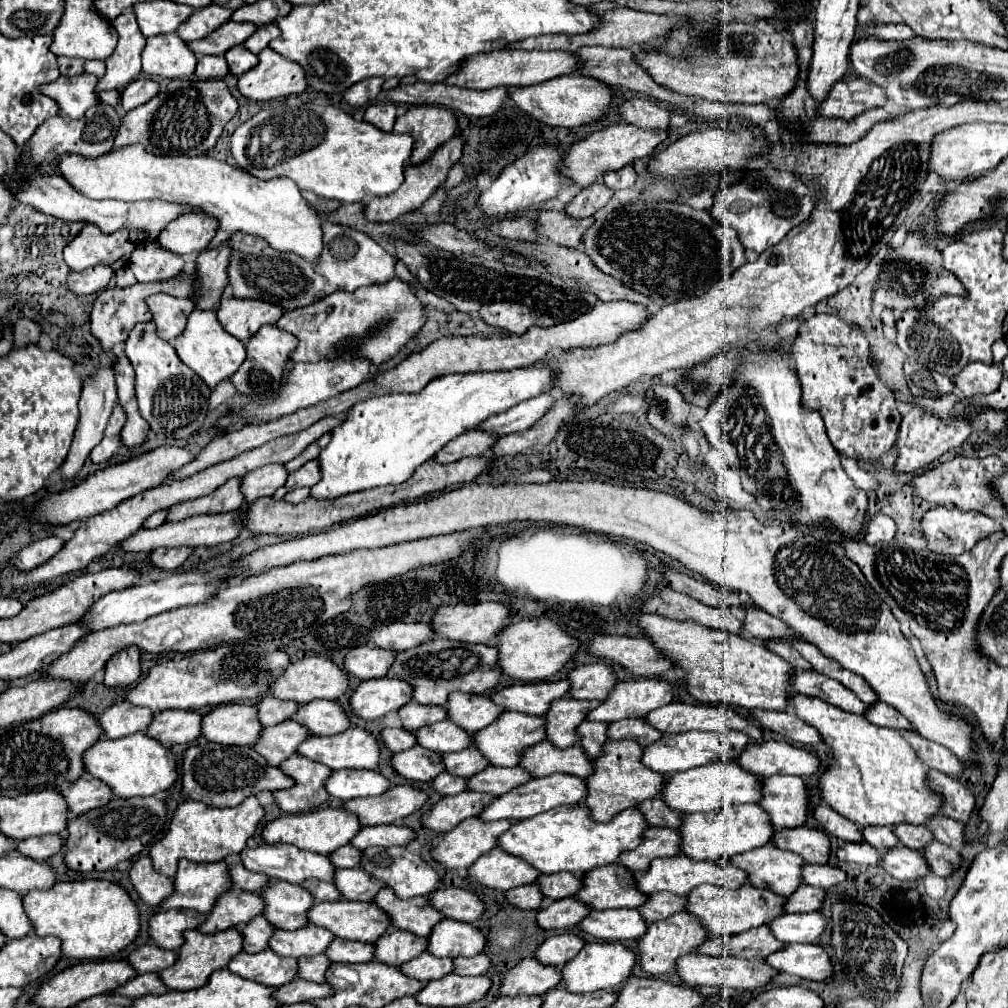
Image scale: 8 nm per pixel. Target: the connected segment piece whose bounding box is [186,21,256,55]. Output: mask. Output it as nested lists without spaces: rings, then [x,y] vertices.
[[[226,21],[222,27],[206,35],[204,39],[188,41],[188,49],[192,49],[196,55],[224,55],[234,45],[242,45],[246,37],[252,35],[256,29],[254,23],[236,23],[236,21]]]

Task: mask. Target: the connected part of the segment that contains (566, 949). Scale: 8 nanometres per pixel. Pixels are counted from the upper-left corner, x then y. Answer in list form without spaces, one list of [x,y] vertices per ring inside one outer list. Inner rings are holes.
[[[562,933],[562,935],[554,935],[548,937],[536,951],[536,959],[542,965],[554,965],[554,967],[562,967],[566,961],[570,961],[574,955],[578,955],[580,947],[584,945],[584,941],[574,935],[574,933]]]

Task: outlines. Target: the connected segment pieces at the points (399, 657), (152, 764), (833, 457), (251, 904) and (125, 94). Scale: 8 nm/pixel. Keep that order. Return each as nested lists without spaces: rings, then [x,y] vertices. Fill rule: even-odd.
[[[436,637],[418,647],[396,653],[386,677],[404,679],[412,687],[412,701],[420,705],[444,705],[448,693],[452,691],[484,693],[492,689],[500,679],[500,671],[496,667],[496,647],[458,643]]]
[[[134,733],[122,739],[100,739],[84,751],[84,771],[104,781],[114,797],[150,797],[168,789],[176,781],[176,759],[156,739]]]
[[[744,355],[742,371],[738,371],[734,387],[714,401],[714,407],[706,411],[700,427],[704,429],[708,443],[720,451],[726,457],[730,469],[740,475],[742,489],[756,499],[764,499],[764,505],[776,519],[806,529],[830,525],[842,535],[842,539],[856,539],[866,525],[868,495],[860,491],[844,473],[840,455],[826,435],[822,417],[800,407],[800,393],[798,377],[778,355]]]
[[[226,891],[218,895],[218,901],[214,903],[212,911],[206,915],[206,921],[198,927],[200,933],[216,933],[224,929],[240,929],[250,919],[262,915],[262,899],[256,893],[248,891]]]
[[[136,79],[136,81],[128,83],[120,91],[120,105],[124,107],[124,111],[130,111],[130,109],[150,101],[158,91],[160,91],[160,85],[156,81],[152,81],[152,79]]]

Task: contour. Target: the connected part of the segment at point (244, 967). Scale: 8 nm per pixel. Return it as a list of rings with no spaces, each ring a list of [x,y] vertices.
[[[266,949],[260,953],[238,953],[228,963],[228,969],[248,981],[256,981],[270,987],[280,987],[296,977],[296,961],[280,957],[274,951]]]

